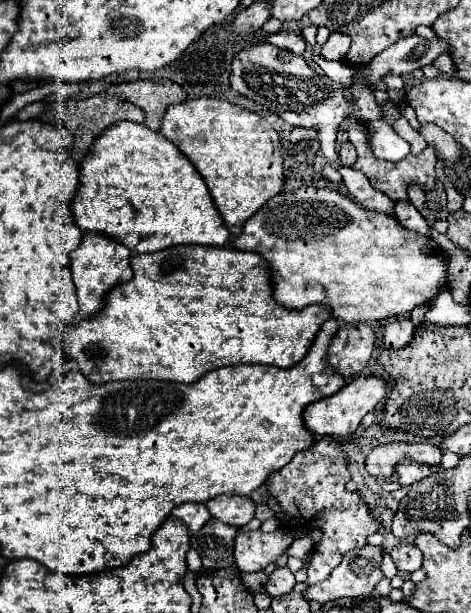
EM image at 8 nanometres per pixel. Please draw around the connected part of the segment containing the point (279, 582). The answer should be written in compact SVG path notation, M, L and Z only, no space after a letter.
M281 566L281 568L275 568L275 572L269 576L265 590L271 596L283 596L283 594L291 592L293 586L295 586L295 574L287 566Z

